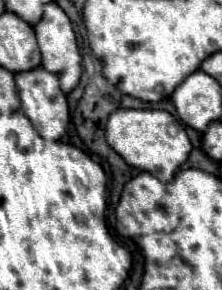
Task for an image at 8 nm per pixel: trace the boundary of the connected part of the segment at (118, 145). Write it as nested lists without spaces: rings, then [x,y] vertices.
[[[116,110],[106,124],[106,142],[126,160],[126,164],[160,176],[162,182],[174,178],[192,150],[182,124],[166,110]]]

